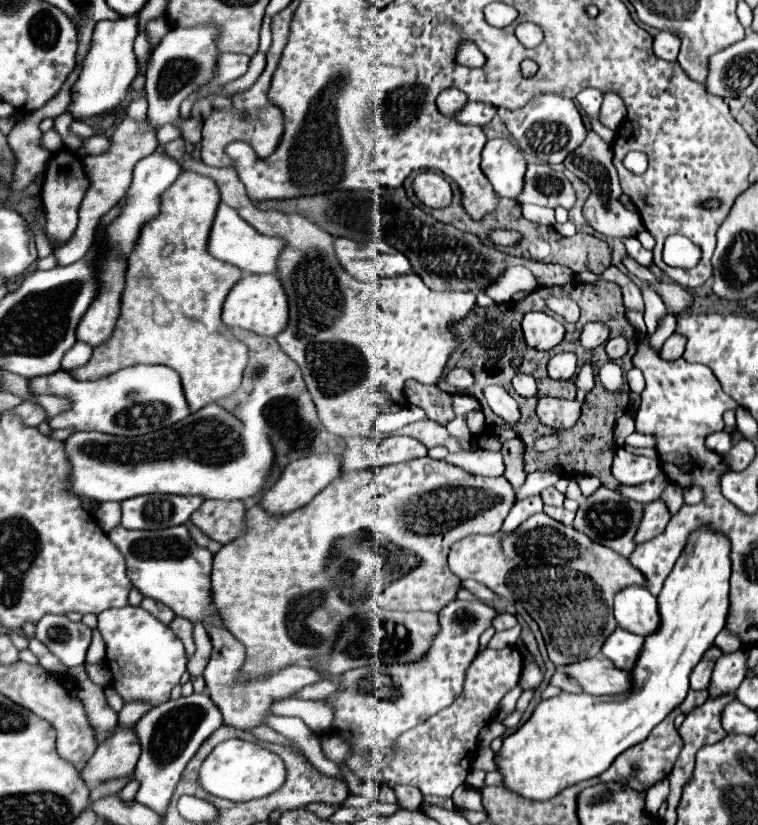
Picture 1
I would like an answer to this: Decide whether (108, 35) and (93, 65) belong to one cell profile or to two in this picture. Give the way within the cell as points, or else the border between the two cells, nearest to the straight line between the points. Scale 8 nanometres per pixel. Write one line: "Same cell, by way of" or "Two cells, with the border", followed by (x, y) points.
Same cell, by way of (103, 50)

